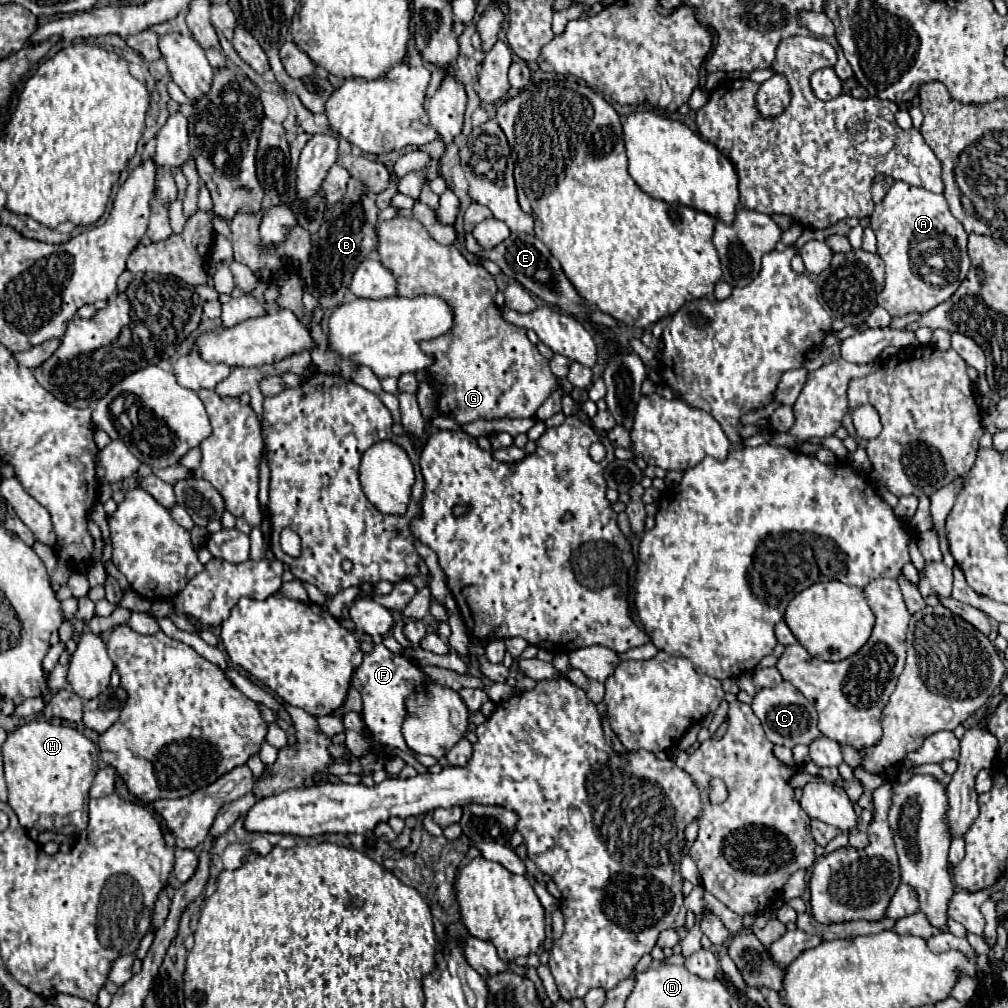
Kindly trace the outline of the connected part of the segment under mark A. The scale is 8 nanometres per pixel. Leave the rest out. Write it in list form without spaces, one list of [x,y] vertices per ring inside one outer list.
[[[895,181],[883,201],[875,205],[875,211],[871,215],[871,229],[877,235],[877,253],[885,263],[885,287],[877,295],[877,305],[886,309],[893,318],[909,313],[924,314],[941,301],[947,301],[969,271],[967,233],[963,225],[949,213],[949,205],[943,195],[911,187],[903,181]]]

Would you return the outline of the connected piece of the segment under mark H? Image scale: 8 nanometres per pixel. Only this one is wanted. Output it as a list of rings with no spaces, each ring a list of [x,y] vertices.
[[[31,721],[9,733],[1,751],[5,763],[5,781],[9,789],[9,805],[19,817],[21,827],[37,829],[39,833],[57,831],[63,827],[71,827],[73,833],[81,833],[87,829],[89,789],[99,769],[99,749],[87,737],[71,727],[63,727],[63,723]]]

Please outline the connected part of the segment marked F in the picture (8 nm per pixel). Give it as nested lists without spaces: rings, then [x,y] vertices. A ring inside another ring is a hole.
[[[377,643],[373,653],[363,655],[363,663],[355,671],[353,685],[361,693],[363,699],[363,721],[371,733],[371,739],[381,745],[381,749],[391,751],[391,749],[401,749],[405,753],[411,753],[407,749],[403,735],[401,735],[401,723],[405,717],[405,697],[425,681],[423,673],[419,671],[417,665],[407,661],[403,655],[391,653],[383,643]]]

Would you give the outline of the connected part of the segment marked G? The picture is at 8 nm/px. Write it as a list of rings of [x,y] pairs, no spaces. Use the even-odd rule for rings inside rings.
[[[395,217],[391,221],[381,221],[381,253],[383,265],[395,273],[399,281],[397,293],[401,297],[417,297],[417,295],[439,295],[455,309],[455,333],[451,337],[439,337],[439,341],[429,341],[423,345],[427,353],[435,357],[429,369],[429,381],[439,389],[439,411],[445,417],[455,419],[465,425],[477,419],[523,419],[535,417],[537,409],[547,401],[551,391],[557,385],[555,375],[549,369],[549,361],[541,357],[537,347],[527,339],[527,329],[507,323],[501,311],[495,305],[495,279],[479,265],[469,263],[455,245],[439,245],[425,227],[415,219]]]

